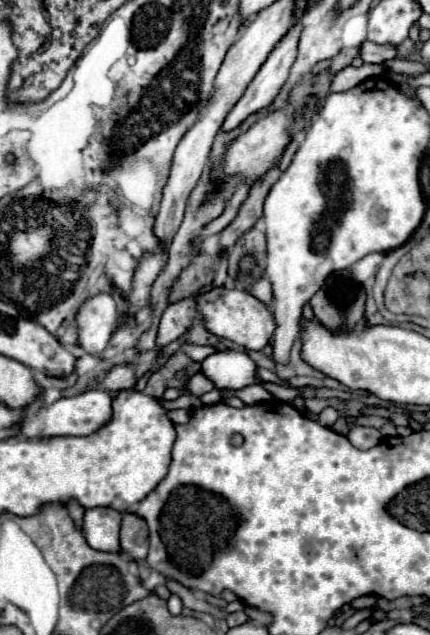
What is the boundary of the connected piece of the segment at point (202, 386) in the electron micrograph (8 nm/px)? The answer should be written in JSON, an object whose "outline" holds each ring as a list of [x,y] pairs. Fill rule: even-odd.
{"outline":[[[197,373],[197,375],[191,377],[191,395],[201,397],[203,393],[207,393],[211,389],[215,389],[215,387],[213,387],[213,383],[203,373]]]}

